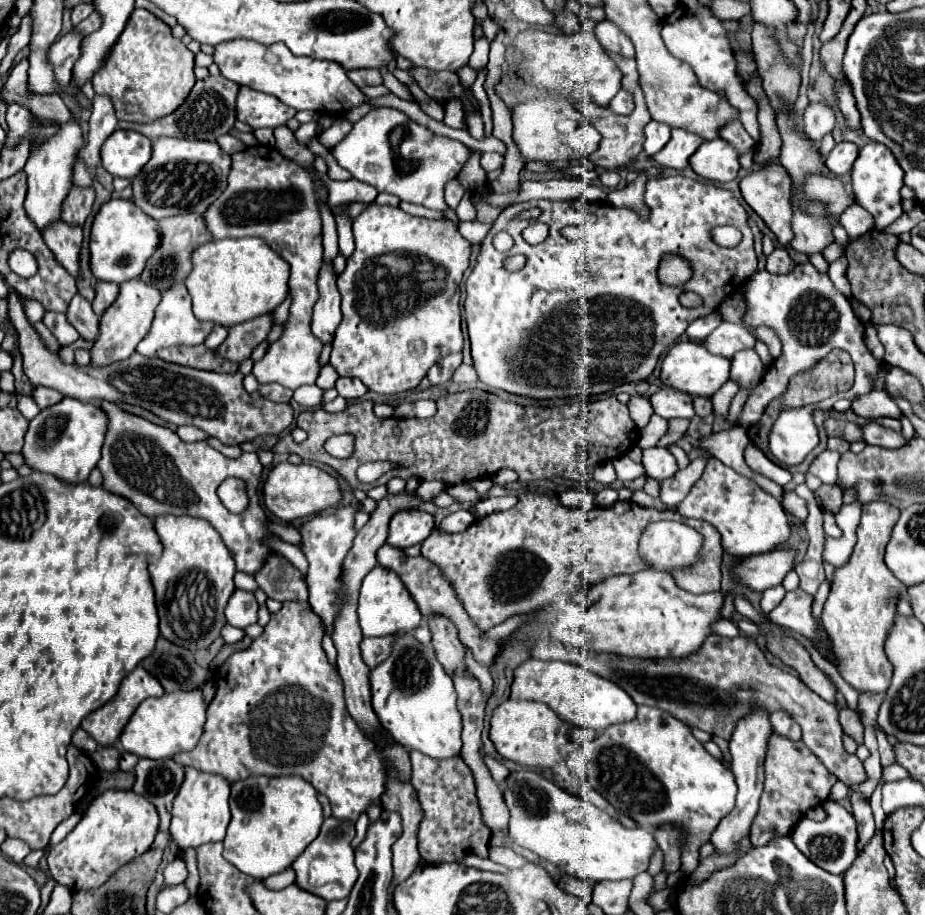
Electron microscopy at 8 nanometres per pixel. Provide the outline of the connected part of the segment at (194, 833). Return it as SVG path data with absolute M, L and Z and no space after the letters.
M185 768L185 782L173 802L171 818L171 836L173 842L181 848L199 848L207 842L221 842L229 826L229 782L217 774L197 772L195 768Z

